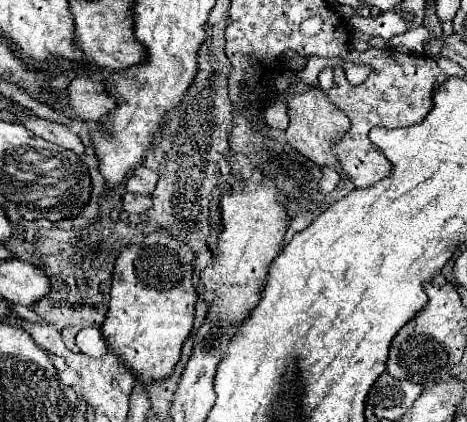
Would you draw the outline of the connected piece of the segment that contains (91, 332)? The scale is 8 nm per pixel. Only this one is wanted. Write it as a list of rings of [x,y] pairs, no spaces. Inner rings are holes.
[[[86,327],[84,331],[80,331],[76,335],[76,345],[82,353],[86,353],[90,357],[102,357],[108,351],[106,341],[102,339],[100,327]]]

